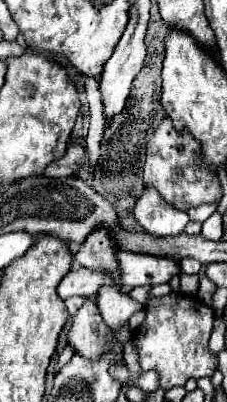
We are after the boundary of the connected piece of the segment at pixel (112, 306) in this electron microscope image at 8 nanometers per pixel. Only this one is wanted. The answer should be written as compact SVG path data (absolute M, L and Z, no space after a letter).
M103 286L99 292L97 306L105 324L117 334L117 330L127 324L129 316L143 310L143 304L131 300L127 294L121 292L121 286Z

